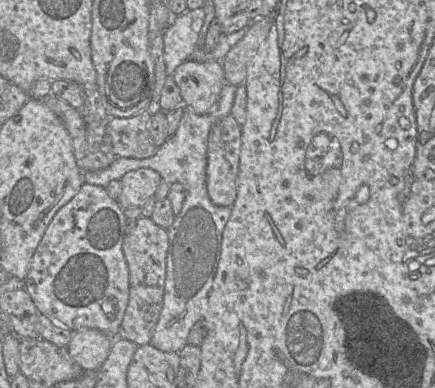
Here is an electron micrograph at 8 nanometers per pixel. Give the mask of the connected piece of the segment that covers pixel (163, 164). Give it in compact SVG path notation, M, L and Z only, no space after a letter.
M225 83L215 108L206 114L197 114L185 108L176 133L158 147L156 154L145 159L117 157L107 168L94 172L83 172L83 181L87 184L106 187L112 180L121 180L128 172L139 168L153 169L158 172L163 182L180 183L186 190L186 198L179 214L172 225L166 229L168 234L168 252L163 308L159 320L153 330L151 344L163 352L179 352L188 342L187 338L192 326L203 317L205 307L213 288L213 279L220 259L224 230L232 214L231 207L214 205L208 195L206 185L208 138L214 124L231 113L236 86Z

